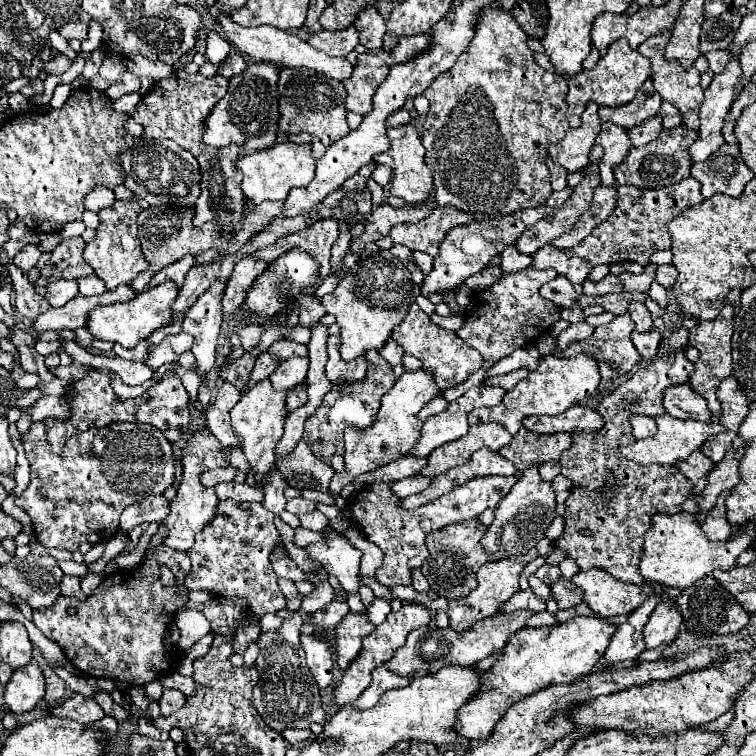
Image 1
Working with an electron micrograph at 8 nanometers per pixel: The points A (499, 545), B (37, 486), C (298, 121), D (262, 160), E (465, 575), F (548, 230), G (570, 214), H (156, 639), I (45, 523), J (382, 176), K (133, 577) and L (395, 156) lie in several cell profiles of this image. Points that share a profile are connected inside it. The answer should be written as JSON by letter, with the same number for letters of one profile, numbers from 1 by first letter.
{"A":1,"B":2,"C":3,"D":4,"E":5,"F":6,"G":6,"H":7,"I":2,"J":8,"K":7,"L":9}

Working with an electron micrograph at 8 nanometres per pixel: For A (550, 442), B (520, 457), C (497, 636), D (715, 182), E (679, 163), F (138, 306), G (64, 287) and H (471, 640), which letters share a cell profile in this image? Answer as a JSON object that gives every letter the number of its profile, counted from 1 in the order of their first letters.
{"A":1,"B":1,"C":2,"D":3,"E":4,"F":5,"G":6,"H":2}

